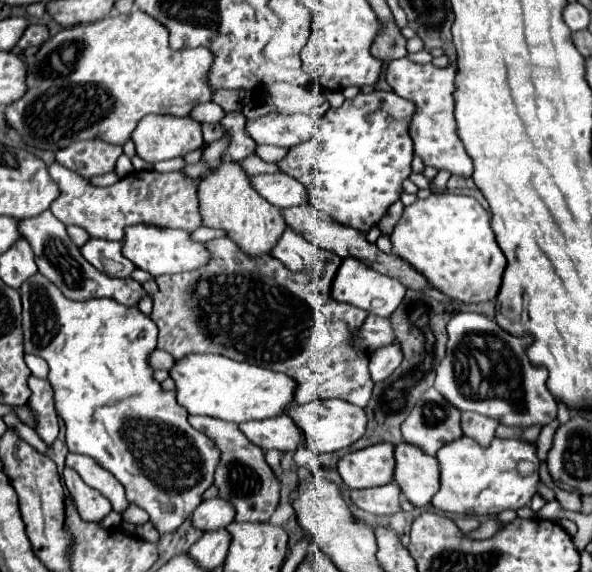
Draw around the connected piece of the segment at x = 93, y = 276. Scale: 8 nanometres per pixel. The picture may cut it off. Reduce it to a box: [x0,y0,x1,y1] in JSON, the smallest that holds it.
[19,212,147,306]

